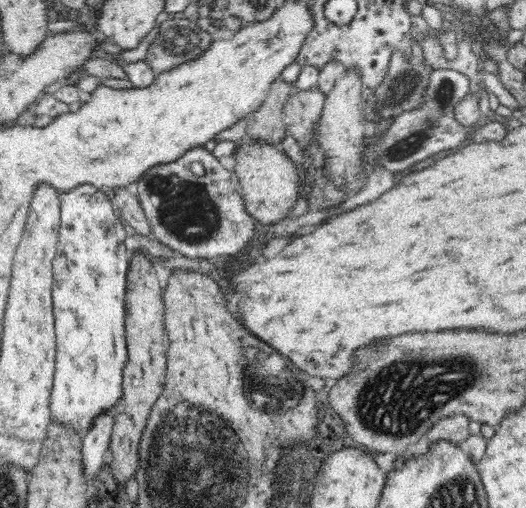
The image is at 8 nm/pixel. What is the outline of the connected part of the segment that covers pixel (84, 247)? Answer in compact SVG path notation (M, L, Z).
M86 183L72 190L66 191L59 196L60 199L60 218L61 224L59 228L58 252L53 258L53 282L52 282L52 310L54 313L54 328L56 333L56 372L54 374L53 389L50 394L50 413L52 413L52 421L58 421L62 425L72 427L74 431L84 434L93 423L93 420L104 411L114 408L115 404L120 400L122 392L123 370L126 364L127 342L125 337L125 292L127 285L127 274L129 271L128 249L124 245L126 240L126 231L120 226L120 219L116 218L118 212L112 201L98 187Z

